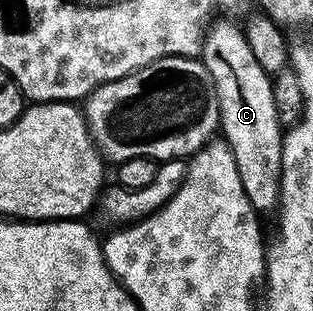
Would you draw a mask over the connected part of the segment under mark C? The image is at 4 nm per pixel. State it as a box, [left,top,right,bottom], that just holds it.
[200,20,284,214]

